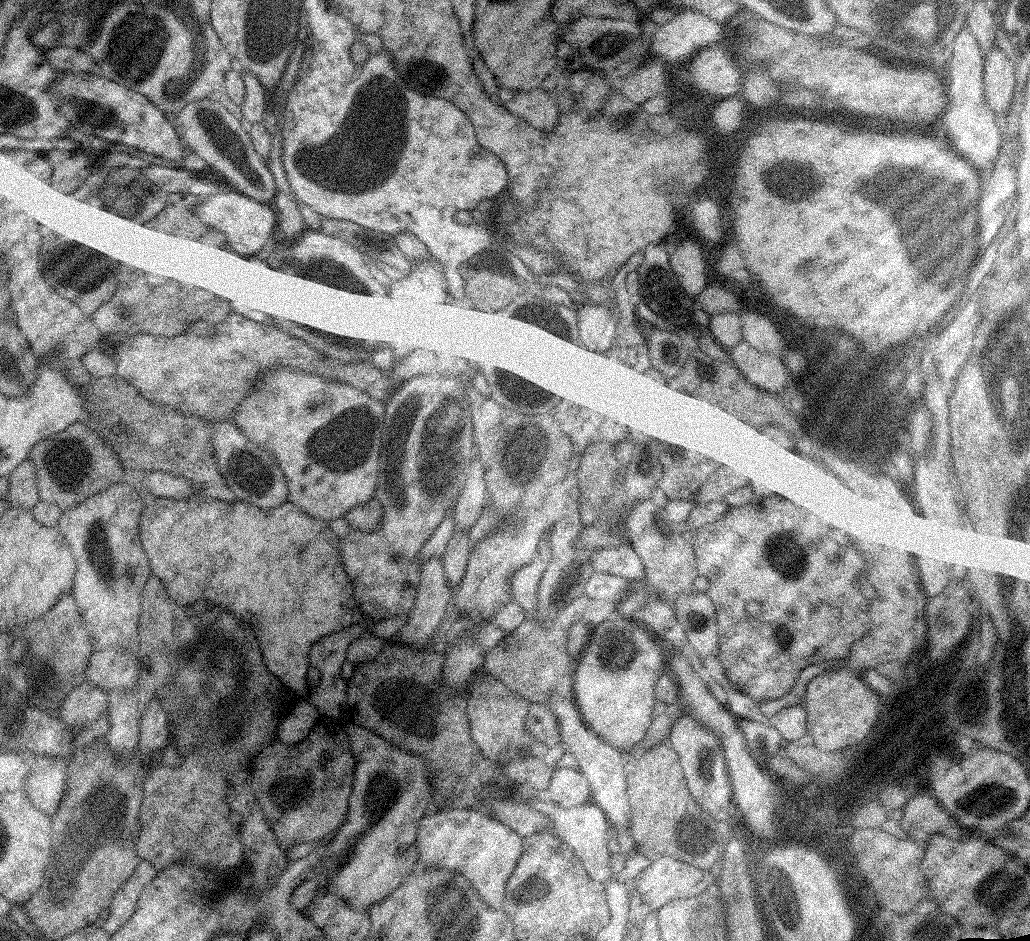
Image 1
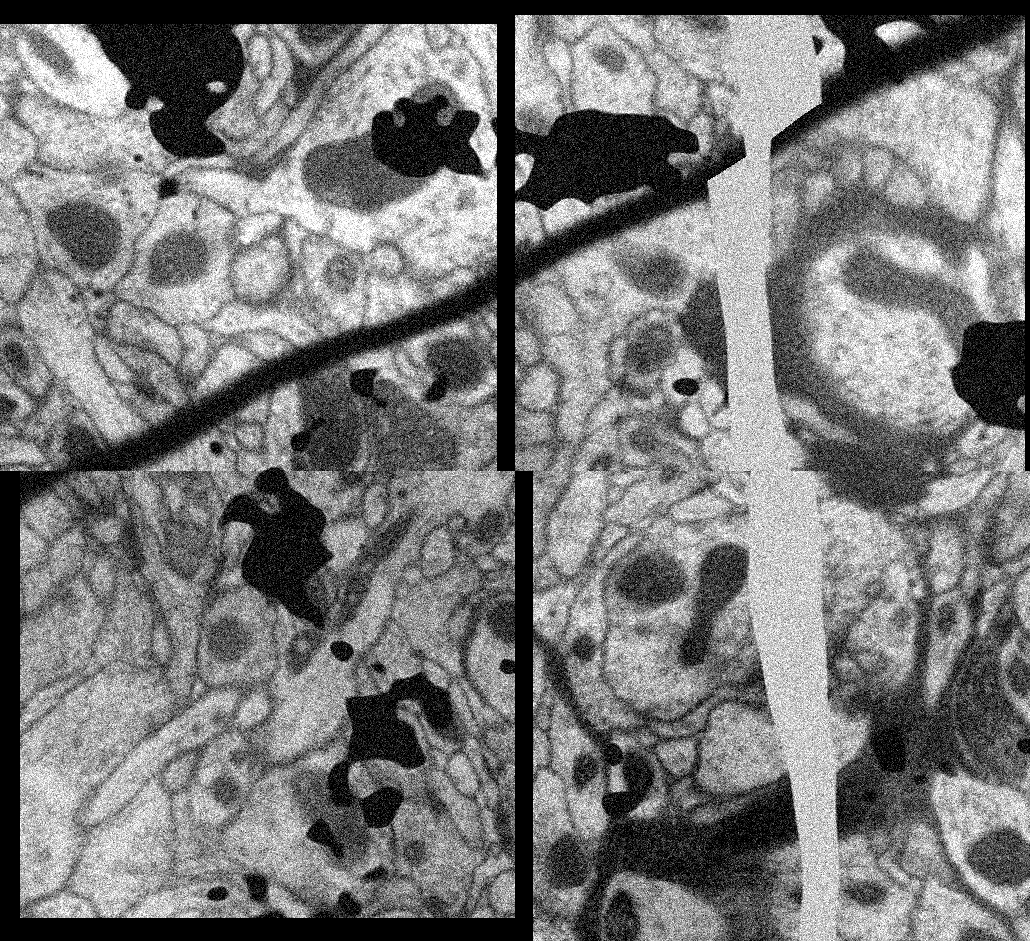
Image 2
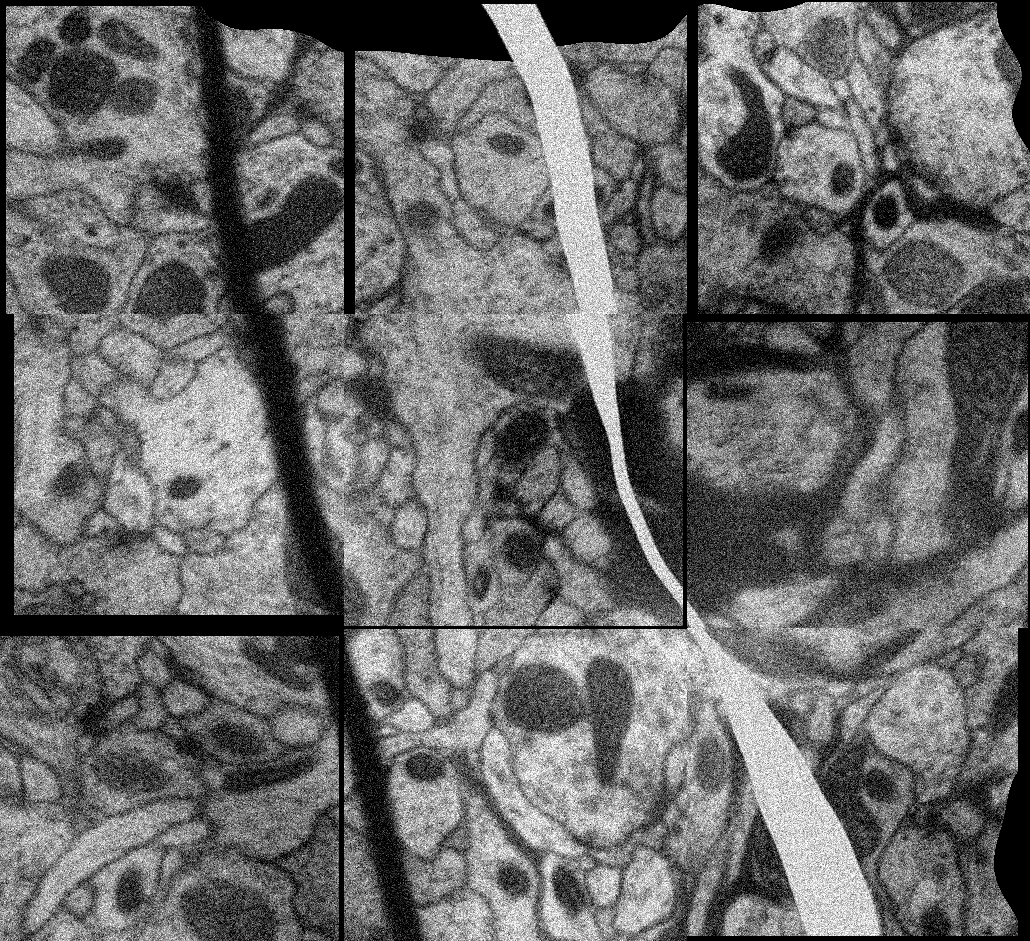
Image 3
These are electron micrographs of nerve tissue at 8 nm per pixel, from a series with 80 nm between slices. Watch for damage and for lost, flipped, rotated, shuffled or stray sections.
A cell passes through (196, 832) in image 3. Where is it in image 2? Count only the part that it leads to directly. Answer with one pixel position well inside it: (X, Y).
(254, 712)

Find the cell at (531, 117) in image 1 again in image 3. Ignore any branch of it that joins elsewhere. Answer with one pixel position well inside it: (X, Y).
(472, 224)

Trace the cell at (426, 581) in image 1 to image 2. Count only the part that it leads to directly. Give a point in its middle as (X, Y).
(341, 545)

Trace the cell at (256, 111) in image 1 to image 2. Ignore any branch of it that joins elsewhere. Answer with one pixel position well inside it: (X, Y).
(284, 68)

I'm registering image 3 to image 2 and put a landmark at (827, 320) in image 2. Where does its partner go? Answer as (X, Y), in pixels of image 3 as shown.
(667, 412)

